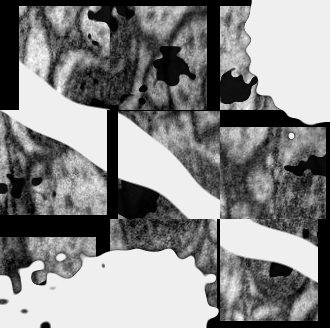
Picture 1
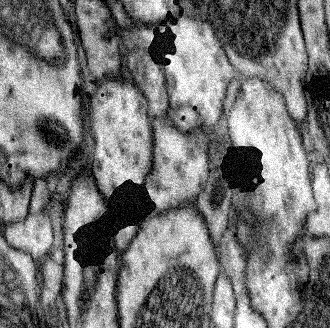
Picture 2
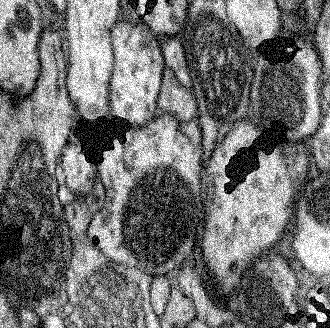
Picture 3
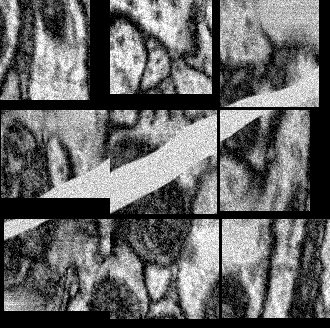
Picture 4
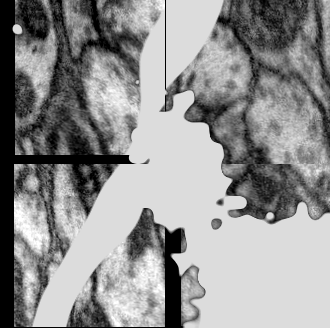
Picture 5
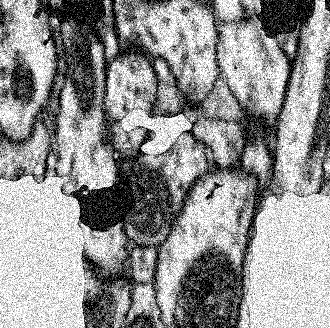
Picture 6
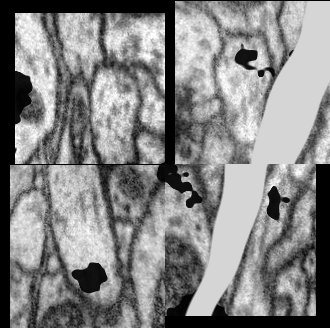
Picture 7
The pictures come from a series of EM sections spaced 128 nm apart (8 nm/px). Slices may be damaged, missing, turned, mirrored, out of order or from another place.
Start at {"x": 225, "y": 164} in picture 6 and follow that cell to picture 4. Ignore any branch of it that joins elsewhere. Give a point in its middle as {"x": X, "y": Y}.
{"x": 194, "y": 87}

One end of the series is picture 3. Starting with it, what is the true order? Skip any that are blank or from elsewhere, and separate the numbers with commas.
3, 1, 4, 6, 7, 5, 2

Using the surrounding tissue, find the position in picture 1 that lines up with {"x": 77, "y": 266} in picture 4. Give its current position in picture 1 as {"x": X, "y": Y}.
{"x": 236, "y": 284}

